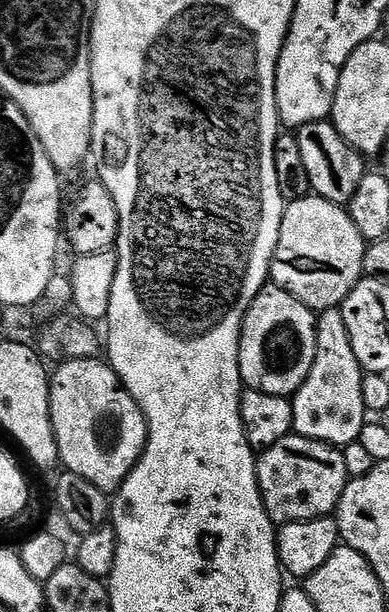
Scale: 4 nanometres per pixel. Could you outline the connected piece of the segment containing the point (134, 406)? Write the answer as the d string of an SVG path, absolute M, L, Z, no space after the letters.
M100 359L95 361L65 360L61 365L64 366L57 373L53 372L51 374L50 384L52 386L52 426L54 427L54 435L58 443L58 451L60 452L60 460L63 468L67 472L78 475L90 483L94 483L94 487L98 487L99 489L105 491L119 490L124 480L130 475L132 468L139 463L141 457L144 455L144 449L148 445L148 420L144 418L144 413L140 410L139 403L124 389L124 384L120 381L120 376L115 373L111 365Z

